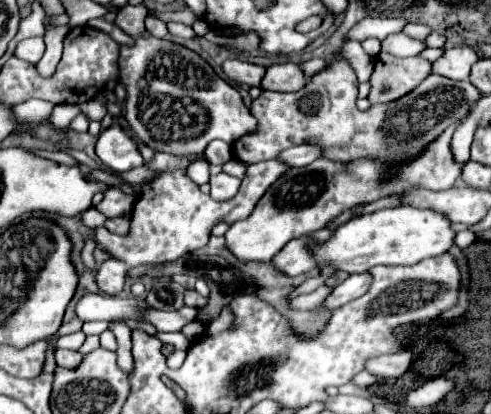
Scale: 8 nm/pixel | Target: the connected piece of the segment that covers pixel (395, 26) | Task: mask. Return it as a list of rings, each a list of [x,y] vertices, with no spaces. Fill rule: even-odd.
[[[366,17],[354,29],[348,33],[348,39],[358,39],[364,41],[368,37],[376,39],[386,39],[392,33],[400,33],[410,21],[406,19],[396,19],[396,17]]]

